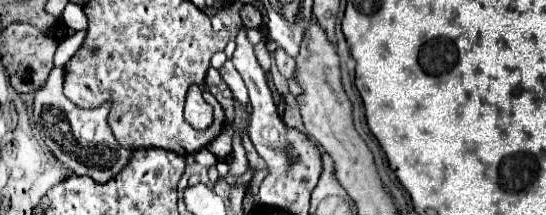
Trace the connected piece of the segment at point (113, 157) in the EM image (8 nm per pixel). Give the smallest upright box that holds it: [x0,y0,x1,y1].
[32,68,132,184]

